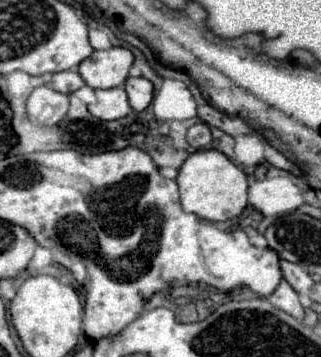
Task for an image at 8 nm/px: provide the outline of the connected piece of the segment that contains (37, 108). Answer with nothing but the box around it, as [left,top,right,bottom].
[26,86,68,126]

